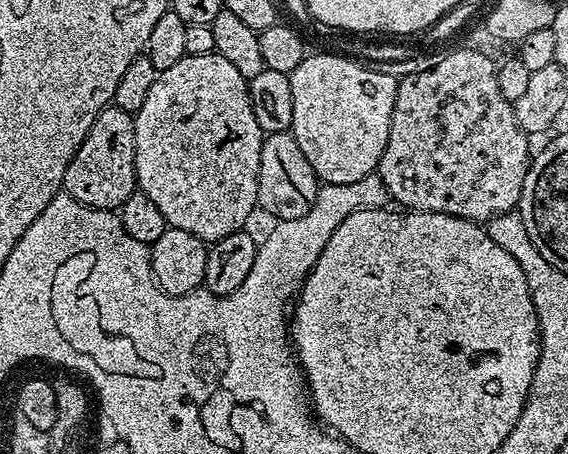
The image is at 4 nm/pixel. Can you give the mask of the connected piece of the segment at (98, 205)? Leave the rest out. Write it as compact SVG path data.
M110 103L104 106L99 115L91 123L83 143L75 151L75 155L67 163L65 173L61 176L61 185L64 192L83 203L88 209L120 210L122 202L135 192L135 178L133 175L133 118L130 110L118 109Z

